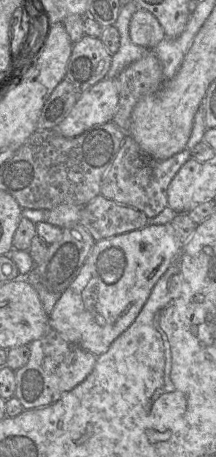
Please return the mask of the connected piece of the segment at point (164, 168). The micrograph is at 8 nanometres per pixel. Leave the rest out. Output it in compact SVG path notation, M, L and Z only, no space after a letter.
M127 134L115 159L104 174L100 194L117 203L135 208L148 218L153 218L168 205L168 186L180 167L190 158L190 151L185 148L166 160L157 160L144 152Z

